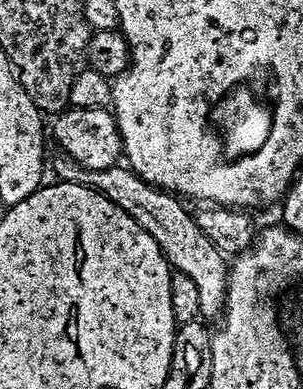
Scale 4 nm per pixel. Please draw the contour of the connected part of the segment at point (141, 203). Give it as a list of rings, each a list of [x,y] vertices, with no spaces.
[[[58,154],[55,155],[54,172],[59,181],[68,184],[87,184],[89,188],[95,188],[100,194],[104,194],[124,214],[128,214],[160,246],[160,250],[166,255],[166,261],[170,263],[175,272],[188,274],[192,283],[200,293],[200,313],[203,317],[223,315],[226,306],[226,281],[228,279],[228,260],[217,246],[210,241],[208,234],[200,230],[197,219],[185,208],[183,201],[173,192],[166,192],[163,188],[152,186],[144,182],[129,166],[115,166],[108,170],[96,170],[89,172],[80,167],[72,158]]]

